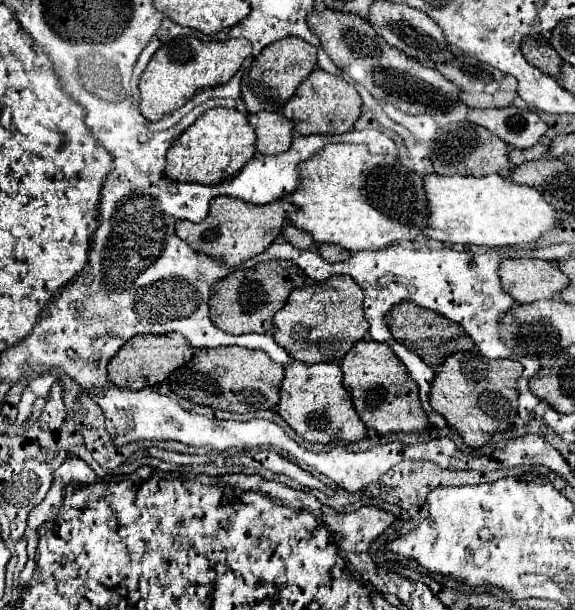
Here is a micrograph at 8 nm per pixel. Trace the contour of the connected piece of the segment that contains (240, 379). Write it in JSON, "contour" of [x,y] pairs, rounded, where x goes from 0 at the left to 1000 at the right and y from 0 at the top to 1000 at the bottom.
{"contour":[[[376,569],[341,572],[337,585],[327,595],[296,611],[292,631],[299,644],[330,654],[334,661],[403,677],[431,677],[480,667],[490,615],[494,602],[477,595],[459,575],[421,569]]]}

